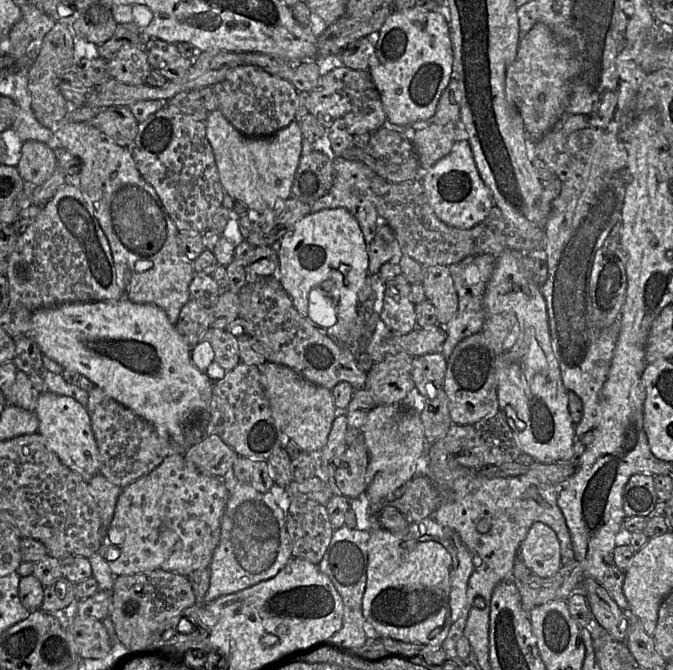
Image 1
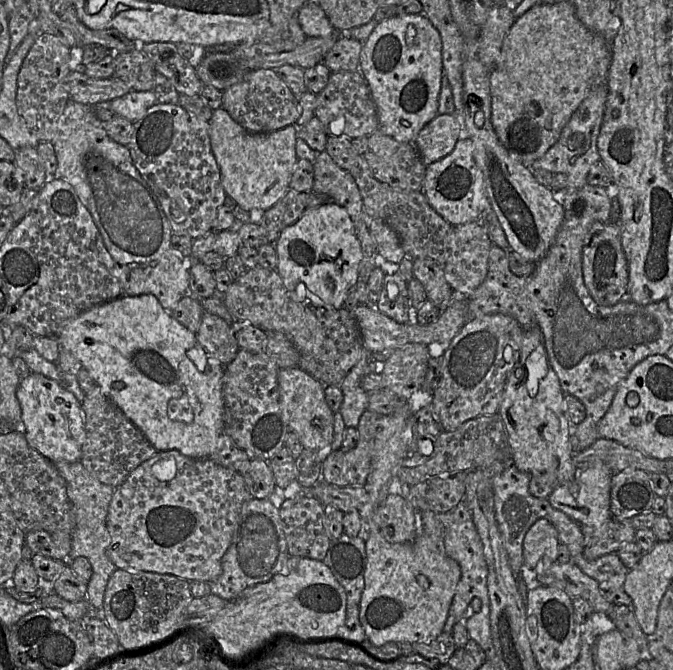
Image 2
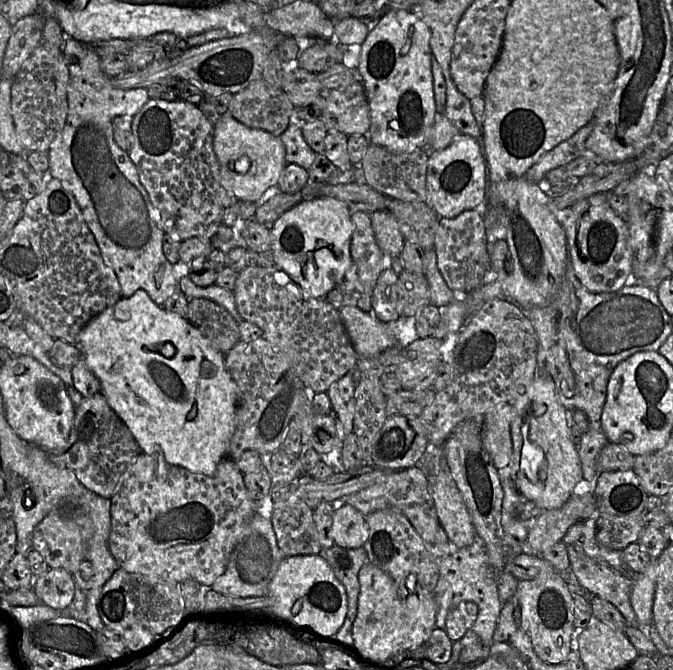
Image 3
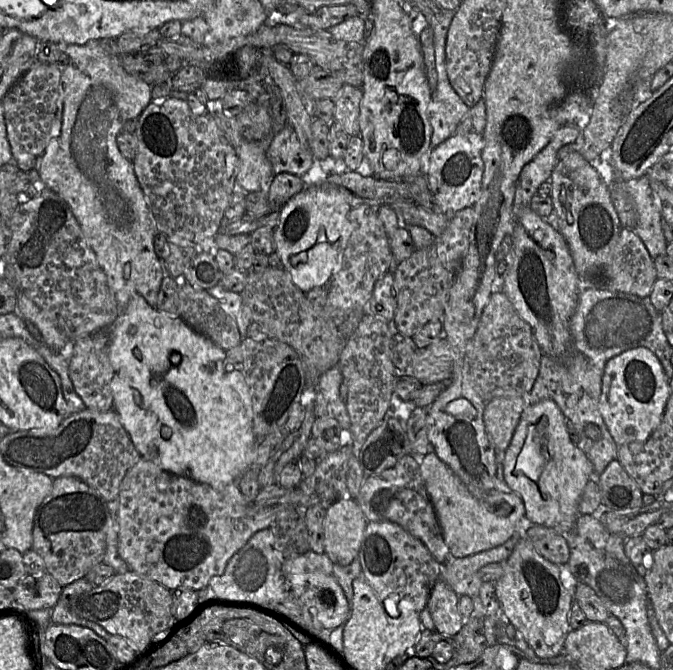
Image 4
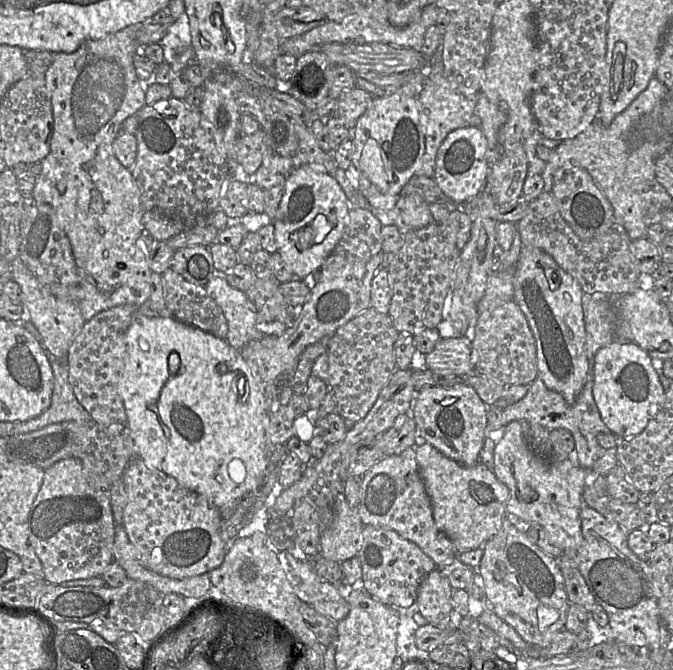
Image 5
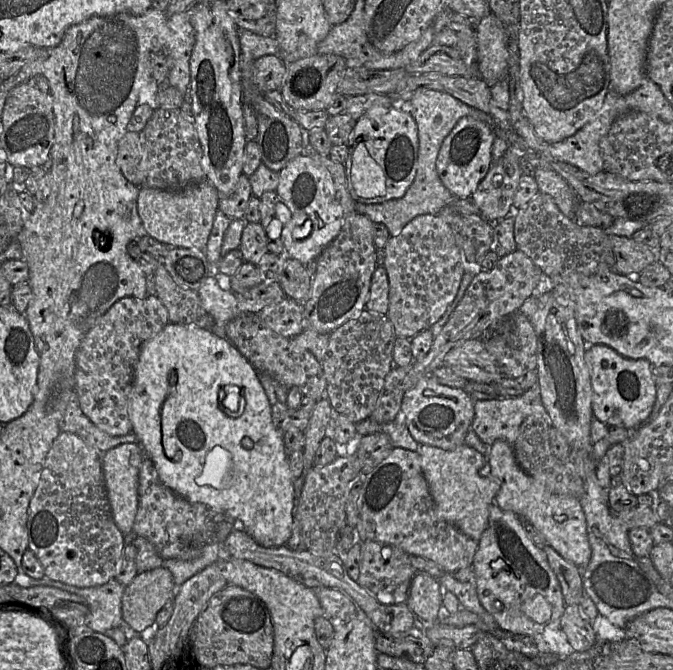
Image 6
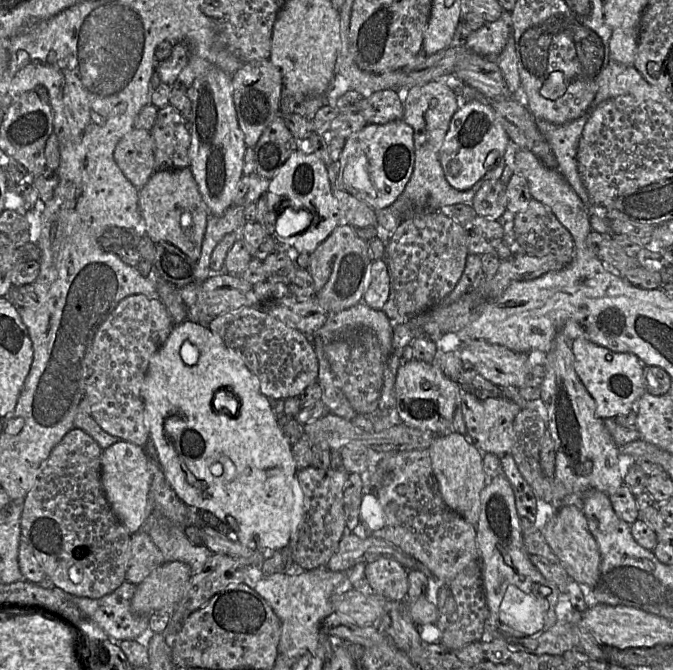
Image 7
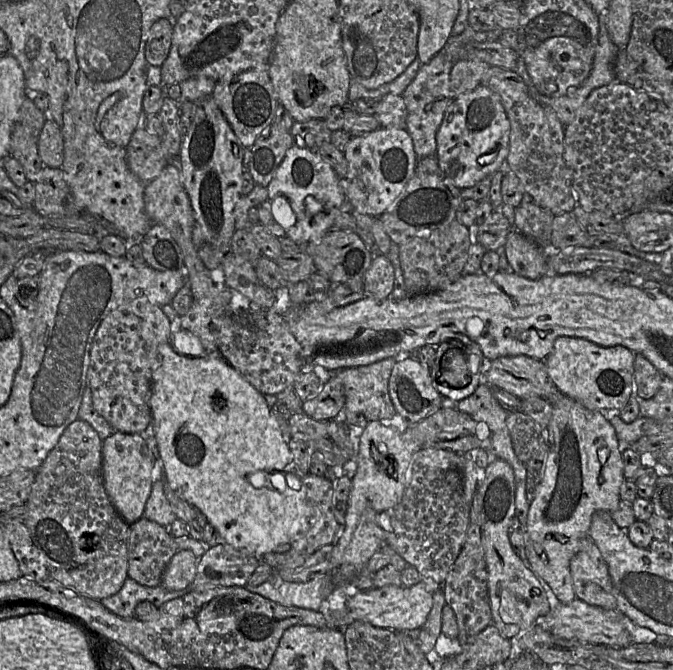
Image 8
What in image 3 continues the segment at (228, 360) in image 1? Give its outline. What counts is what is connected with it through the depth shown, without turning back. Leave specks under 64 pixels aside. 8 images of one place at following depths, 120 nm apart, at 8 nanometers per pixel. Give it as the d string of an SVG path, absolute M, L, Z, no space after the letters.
M189 299L187 320L224 355L240 341L239 323L225 308L211 300Z

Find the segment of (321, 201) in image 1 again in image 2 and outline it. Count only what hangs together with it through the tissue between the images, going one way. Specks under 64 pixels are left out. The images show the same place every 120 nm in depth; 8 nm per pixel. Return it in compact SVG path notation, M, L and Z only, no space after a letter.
M326 151L318 154L316 160L313 162L313 167L314 185L312 191L317 194L325 195L329 200L344 207L354 222L355 229L356 222L365 222L369 228L373 218L365 212L362 196L351 174L340 168Z

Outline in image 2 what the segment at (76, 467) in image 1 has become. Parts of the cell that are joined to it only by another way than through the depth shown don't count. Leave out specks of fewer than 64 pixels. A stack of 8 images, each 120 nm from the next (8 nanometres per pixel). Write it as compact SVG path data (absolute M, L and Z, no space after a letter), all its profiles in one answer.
M32 372L21 379L16 396L21 406L23 433L29 445L52 462L80 461L86 429L82 405L75 395L55 380Z

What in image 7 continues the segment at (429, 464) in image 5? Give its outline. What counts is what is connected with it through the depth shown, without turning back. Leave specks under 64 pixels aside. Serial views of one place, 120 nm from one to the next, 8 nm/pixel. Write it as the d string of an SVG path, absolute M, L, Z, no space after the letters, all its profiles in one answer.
M456 432L437 436L428 451L444 503L475 527L480 515L480 495L487 484L483 471L483 457L470 439Z

